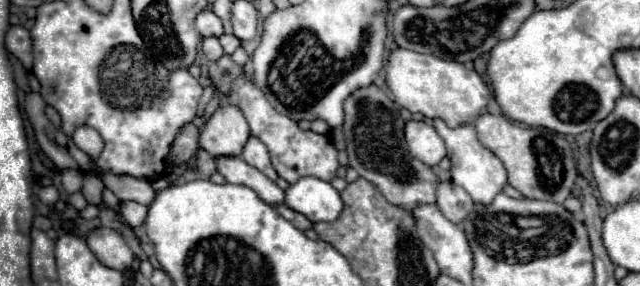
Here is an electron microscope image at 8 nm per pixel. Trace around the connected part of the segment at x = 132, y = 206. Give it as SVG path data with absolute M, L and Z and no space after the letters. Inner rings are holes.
M121 201L121 205L119 205L119 213L121 213L123 221L129 223L131 227L139 227L145 221L147 211L149 211L149 207L141 205L137 201Z

